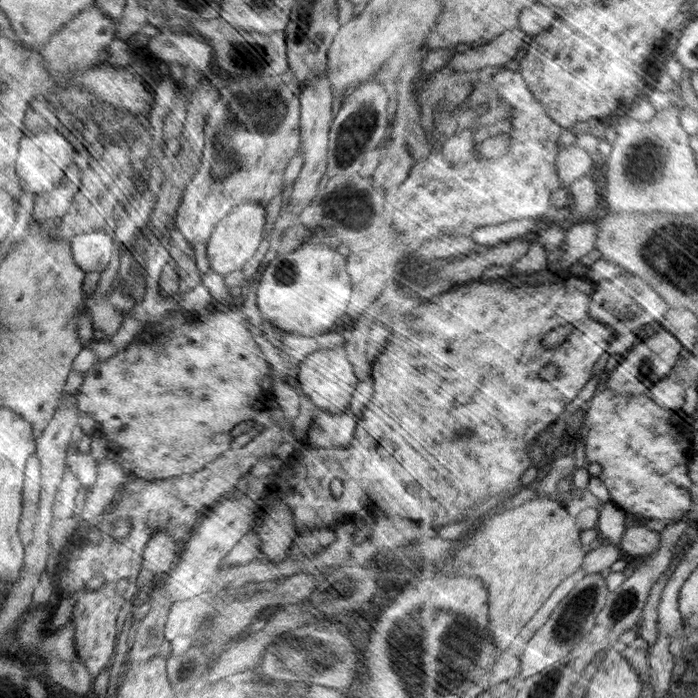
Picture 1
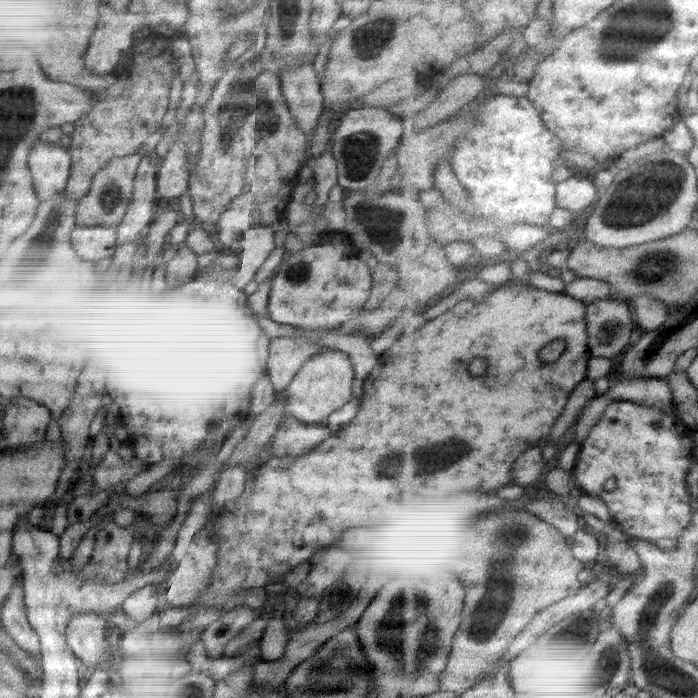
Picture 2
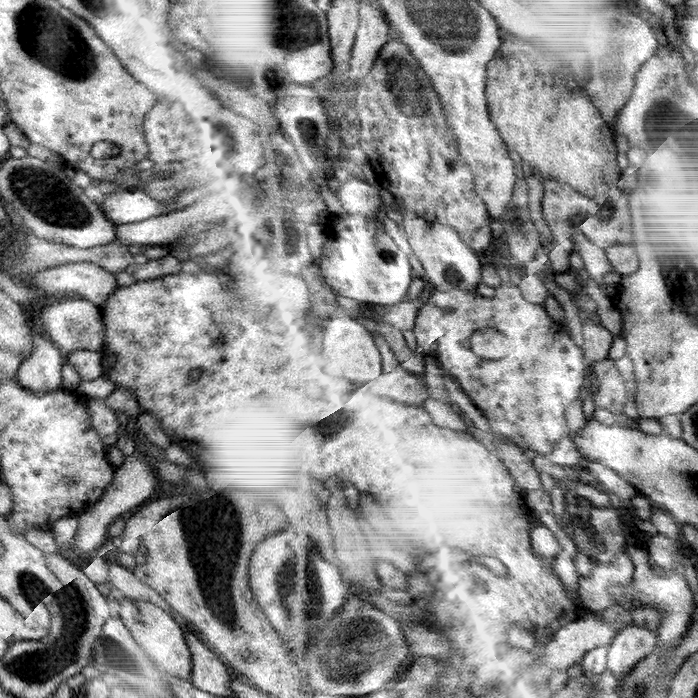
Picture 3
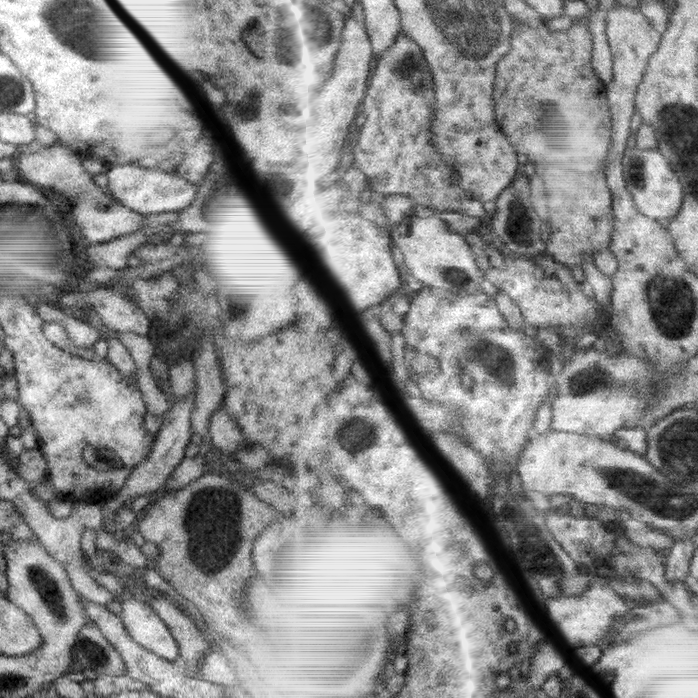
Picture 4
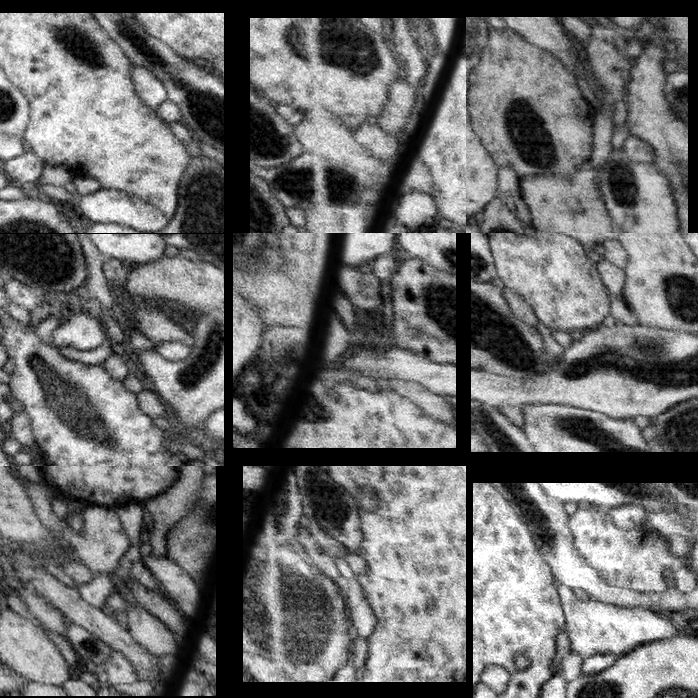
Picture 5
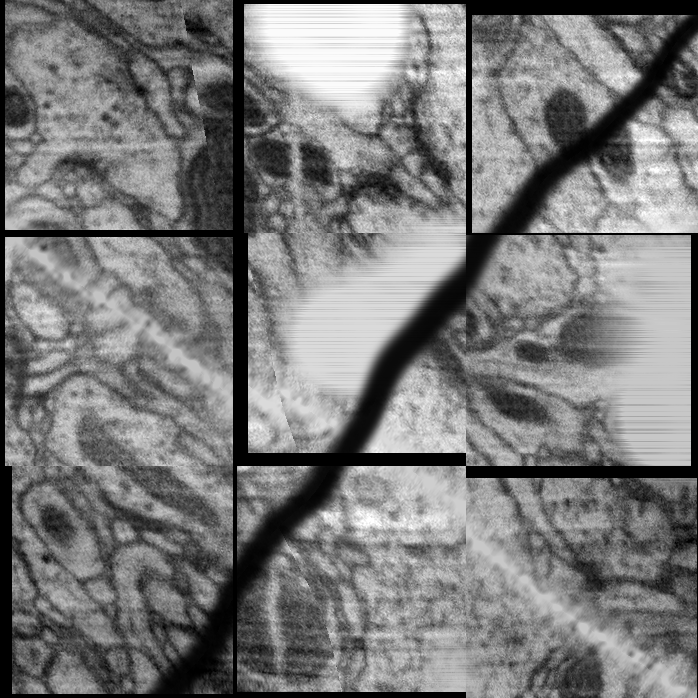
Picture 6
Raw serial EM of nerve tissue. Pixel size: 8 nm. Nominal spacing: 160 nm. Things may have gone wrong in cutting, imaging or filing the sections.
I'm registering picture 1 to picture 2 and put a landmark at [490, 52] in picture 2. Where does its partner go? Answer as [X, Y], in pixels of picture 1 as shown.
[476, 30]

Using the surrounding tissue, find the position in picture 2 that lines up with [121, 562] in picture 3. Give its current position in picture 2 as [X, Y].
[591, 580]

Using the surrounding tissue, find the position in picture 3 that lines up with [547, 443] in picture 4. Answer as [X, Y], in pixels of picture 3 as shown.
[572, 420]

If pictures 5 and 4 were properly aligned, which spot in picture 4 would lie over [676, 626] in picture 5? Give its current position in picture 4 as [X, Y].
[661, 612]

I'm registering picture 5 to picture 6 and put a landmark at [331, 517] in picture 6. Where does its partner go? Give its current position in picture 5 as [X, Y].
[333, 527]

